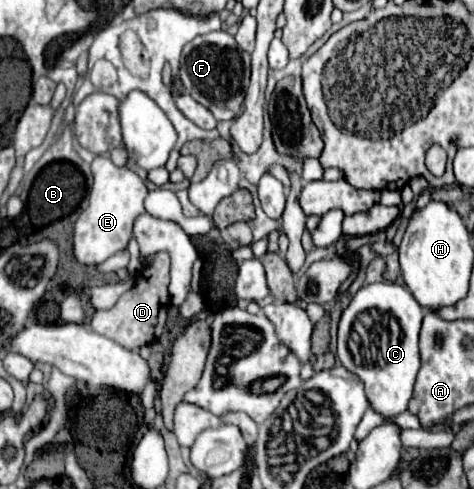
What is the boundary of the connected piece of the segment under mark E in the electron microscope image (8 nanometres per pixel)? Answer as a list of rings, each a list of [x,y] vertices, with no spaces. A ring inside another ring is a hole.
[[[95,157],[95,161],[91,163],[91,171],[95,183],[89,195],[89,207],[75,221],[73,233],[73,251],[77,261],[83,265],[99,265],[113,253],[123,251],[127,247],[129,239],[133,237],[133,219],[145,213],[143,201],[149,193],[137,173],[129,171],[127,167],[113,165],[109,157]]]

